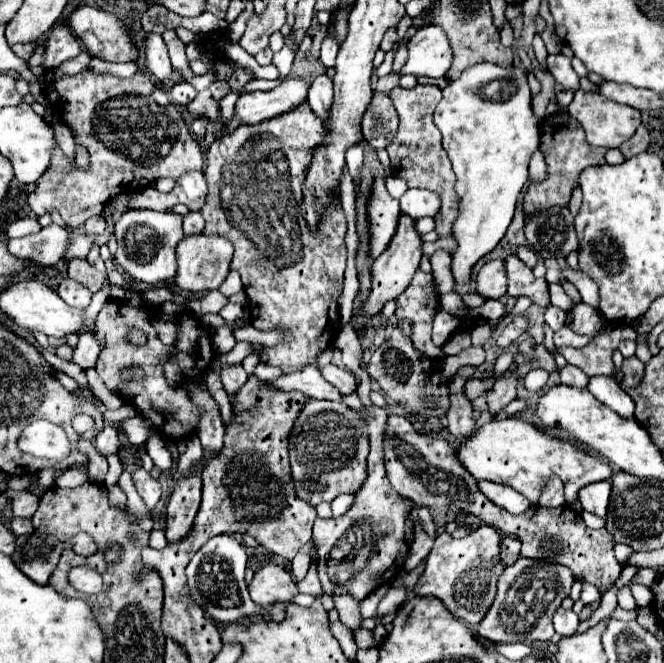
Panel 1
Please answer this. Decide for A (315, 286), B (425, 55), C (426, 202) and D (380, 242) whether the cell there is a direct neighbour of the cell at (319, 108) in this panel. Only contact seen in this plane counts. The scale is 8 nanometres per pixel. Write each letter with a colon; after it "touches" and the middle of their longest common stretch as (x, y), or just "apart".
A: touches (313, 111)
B: apart
C: apart
D: apart

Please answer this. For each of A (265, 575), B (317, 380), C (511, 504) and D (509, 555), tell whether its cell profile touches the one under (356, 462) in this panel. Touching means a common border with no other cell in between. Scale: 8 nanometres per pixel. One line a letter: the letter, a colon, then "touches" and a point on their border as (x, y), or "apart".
A: apart
B: touches (325, 399)
C: apart
D: apart

